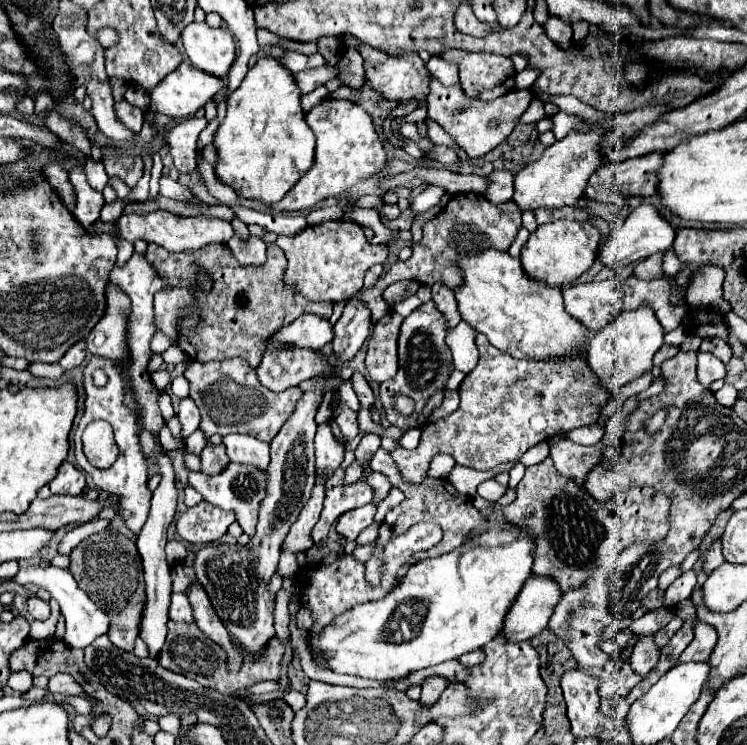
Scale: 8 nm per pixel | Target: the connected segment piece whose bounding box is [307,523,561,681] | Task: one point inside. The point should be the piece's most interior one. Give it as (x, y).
(467, 591)

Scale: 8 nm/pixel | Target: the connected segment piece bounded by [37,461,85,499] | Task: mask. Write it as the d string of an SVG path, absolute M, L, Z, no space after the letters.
M63 461L59 473L53 481L49 481L41 491L39 499L47 499L51 495L81 495L85 489L85 475L69 461Z

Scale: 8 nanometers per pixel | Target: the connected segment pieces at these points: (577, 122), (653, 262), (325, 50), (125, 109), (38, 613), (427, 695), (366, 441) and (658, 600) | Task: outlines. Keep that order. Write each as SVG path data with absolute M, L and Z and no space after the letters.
M555 113L553 115L553 133L555 139L563 139L569 133L589 133L593 129L591 123L583 121L579 115L567 115L567 113Z
M665 251L657 253L657 255L651 255L645 261L639 261L635 265L635 277L639 277L639 279L655 279L655 277L665 275L663 267L661 267L663 265L663 257L665 257Z
M337 37L319 39L319 53L327 59L329 65L335 65L339 61L339 57L341 57L341 47L339 47Z
M117 101L117 103L115 103L115 115L117 115L117 119L119 119L129 131L133 131L133 133L139 133L141 127L143 127L143 121L145 121L143 111L141 111L139 107L129 105L127 101Z
M33 597L27 601L27 607L29 607L29 613L35 617L35 619L47 619L51 615L51 607L47 601L39 599L39 597Z
M429 677L425 679L425 683L421 685L421 699L419 703L423 707L433 707L439 701L439 695L443 693L443 689L447 687L447 681L443 677Z
M366 434L360 441L356 451L355 458L364 468L371 461L374 453L379 449L381 437L376 434Z
M654 589L645 597L645 601L641 603L641 607L645 607L645 611L661 609L663 607L663 595L665 595L665 591Z

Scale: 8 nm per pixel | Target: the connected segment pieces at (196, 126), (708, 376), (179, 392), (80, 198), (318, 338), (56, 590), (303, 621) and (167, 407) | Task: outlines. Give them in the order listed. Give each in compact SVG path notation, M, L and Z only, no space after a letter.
M185 119L171 127L165 135L165 143L171 149L173 163L179 173L191 173L197 167L197 153L195 153L195 143L199 133L205 129L207 119Z
M697 353L699 355L699 365L697 365L697 375L699 383L709 389L709 385L717 379L725 377L725 365L711 353Z
M183 375L178 376L172 380L171 390L180 399L186 398L189 396L189 383Z
M79 165L73 167L69 171L69 177L71 177L71 183L77 193L77 207L75 207L73 215L79 223L83 223L85 229L89 229L99 219L99 213L101 213L101 207L105 205L105 199L101 193L91 189L89 183L83 179L83 167L79 167Z
M303 315L291 325L281 327L271 335L273 349L297 347L297 349L321 349L331 343L333 327L329 319L319 319L315 315Z
M53 565L49 567L29 567L20 568L17 575L11 579L17 584L24 585L29 583L35 583L39 589L47 589L51 593L51 597L59 603L61 607L61 613L65 617L65 623L67 623L67 633L63 637L63 641L69 645L69 647L79 647L79 649L85 649L89 643L93 643L99 635L105 635L109 631L109 615L89 599L89 595L85 595L73 575L67 571L67 569L57 569Z
M301 607L297 613L297 627L303 631L309 631L313 627L313 615L309 611L309 607Z
M164 390L159 391L159 407L166 421L176 414L171 403L171 398Z

